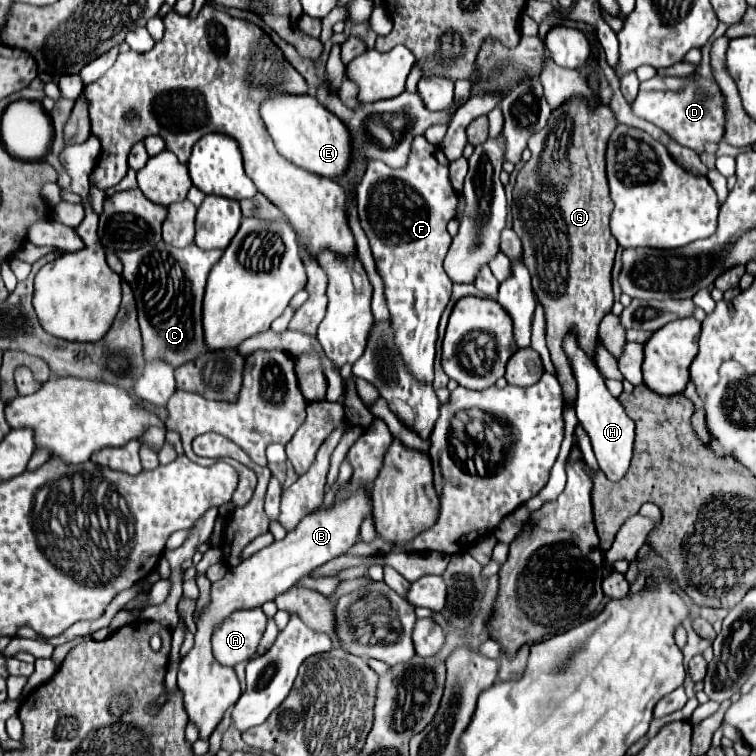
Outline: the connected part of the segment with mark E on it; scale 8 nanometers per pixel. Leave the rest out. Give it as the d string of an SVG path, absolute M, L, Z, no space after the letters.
M279 93L277 97L263 101L261 117L277 151L287 157L287 161L319 177L329 177L333 181L343 177L343 171L347 171L351 163L351 135L343 121L335 119L317 99L311 95Z

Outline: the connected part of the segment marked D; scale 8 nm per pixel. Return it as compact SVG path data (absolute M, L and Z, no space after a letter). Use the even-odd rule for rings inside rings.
M695 73L695 81L689 77L661 77L655 75L653 79L641 83L639 95L633 101L633 113L641 119L655 123L663 129L673 141L683 147L693 149L697 155L703 153L705 143L719 143L725 135L727 123L727 109L725 109L725 95L721 93L719 85L713 79L705 79Z

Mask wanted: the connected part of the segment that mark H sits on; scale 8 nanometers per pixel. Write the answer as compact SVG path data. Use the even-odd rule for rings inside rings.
M575 335L565 337L563 349L565 349L565 353L571 361L573 375L577 379L577 387L579 387L579 395L577 395L577 401L575 401L579 425L585 429L585 433L591 439L591 445L593 445L593 451L595 451L595 457L597 457L601 471L607 475L607 479L619 481L627 473L627 467L629 467L629 461L631 461L633 439L635 439L635 423L625 413L623 405L607 391L605 379L599 375L595 363L583 351L579 351Z

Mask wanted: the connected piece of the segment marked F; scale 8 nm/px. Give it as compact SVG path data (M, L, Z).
M415 137L413 141L413 147L411 147L411 155L409 155L409 163L407 167L403 169L391 169L387 167L383 161L377 161L377 159L371 159L369 165L367 165L367 171L365 171L365 177L361 181L361 185L357 187L357 203L359 203L359 219L361 219L361 227L365 231L365 235L369 237L369 243L371 243L371 251L373 251L373 257L375 257L375 263L377 263L377 271L385 283L385 297L387 297L387 305L389 305L389 311L391 311L391 325L395 327L395 347L399 347L399 353L401 353L401 359L405 363L405 367L411 371L411 377L417 379L419 383L433 383L433 359L435 359L435 341L437 341L437 325L439 325L439 317L443 313L443 309L447 307L449 303L449 297L451 297L451 279L447 277L445 269L443 269L443 259L449 251L449 245L451 245L451 235L447 233L447 223L457 215L457 207L459 207L459 197L449 181L449 159L445 157L443 153L443 163L441 159L437 159L437 153L439 149L435 145L431 145L425 137Z

